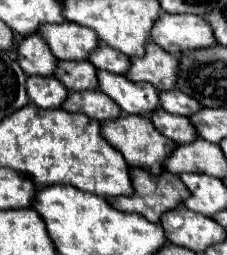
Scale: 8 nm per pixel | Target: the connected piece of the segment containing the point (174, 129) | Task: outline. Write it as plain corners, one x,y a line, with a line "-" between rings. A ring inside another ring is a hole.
160,108
158,112
156,110
150,112
150,120
158,128
158,132
162,132
166,138
174,140
176,144
186,144
186,142
192,142
198,138
198,136
194,136
194,130
190,128
190,120
186,120
184,116
176,116
176,114
170,114

